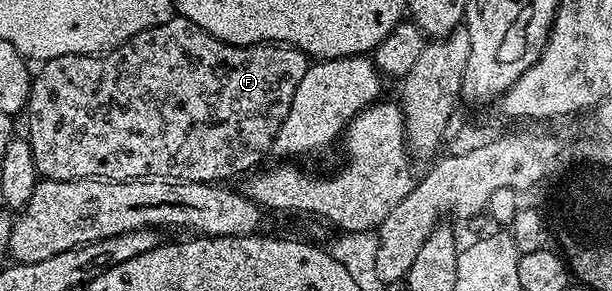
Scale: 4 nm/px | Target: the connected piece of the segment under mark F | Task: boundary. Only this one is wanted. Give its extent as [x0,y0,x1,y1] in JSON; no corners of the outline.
[29,17,311,184]

